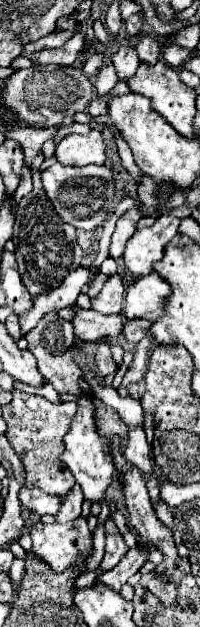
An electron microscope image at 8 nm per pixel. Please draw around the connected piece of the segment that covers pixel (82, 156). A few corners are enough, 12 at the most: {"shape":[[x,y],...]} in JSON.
{"shape":[[99,130],[69,134],[55,150],[63,166],[105,164]]}

